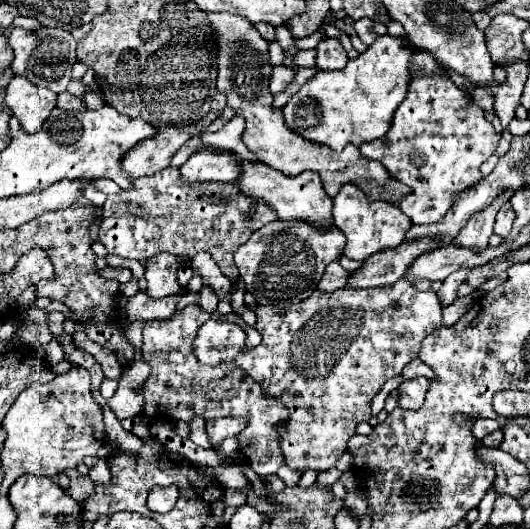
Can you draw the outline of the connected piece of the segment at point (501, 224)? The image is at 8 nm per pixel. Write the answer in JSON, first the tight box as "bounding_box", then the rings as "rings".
{"bounding_box":[494,202,514,238],"rings":[[[506,202],[506,204],[504,204],[504,208],[500,208],[500,212],[498,212],[498,216],[496,216],[494,234],[498,234],[500,238],[508,236],[510,228],[512,228],[512,222],[514,222],[514,212],[512,212],[510,202]]]}

